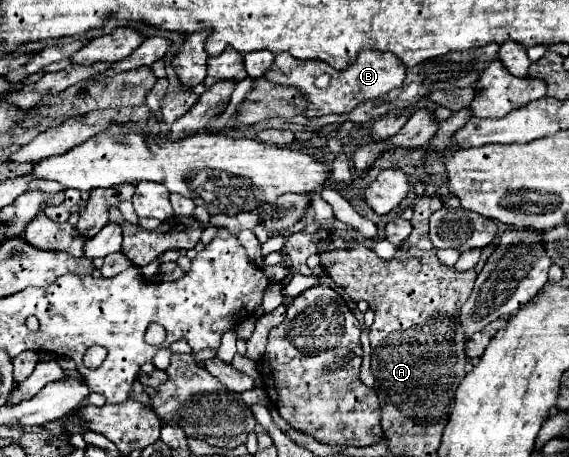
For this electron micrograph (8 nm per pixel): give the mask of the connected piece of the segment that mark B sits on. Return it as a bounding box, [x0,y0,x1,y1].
[264,49,406,117]

